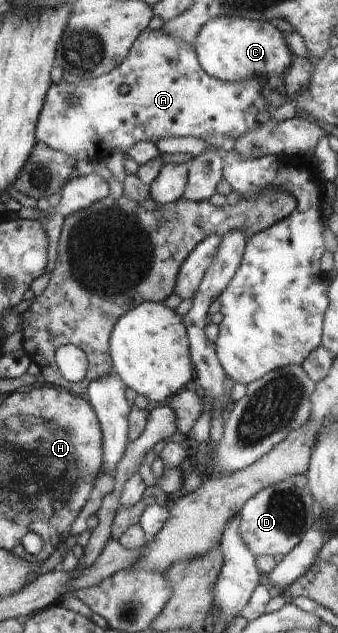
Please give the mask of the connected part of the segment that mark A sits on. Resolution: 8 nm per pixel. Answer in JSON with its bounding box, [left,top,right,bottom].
[36,30,271,162]

